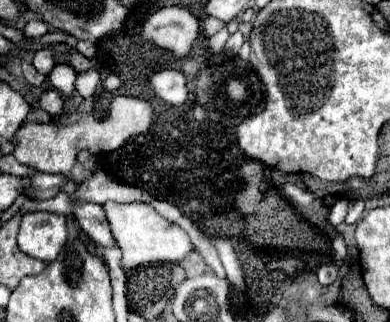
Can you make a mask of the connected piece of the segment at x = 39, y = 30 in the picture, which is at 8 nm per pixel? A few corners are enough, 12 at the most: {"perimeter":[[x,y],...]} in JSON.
{"perimeter":[[30,21],[24,27],[26,37],[42,37],[48,33],[44,21]]}

